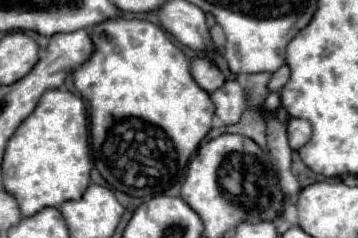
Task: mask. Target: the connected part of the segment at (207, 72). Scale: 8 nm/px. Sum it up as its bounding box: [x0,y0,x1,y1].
[191,57,225,93]

